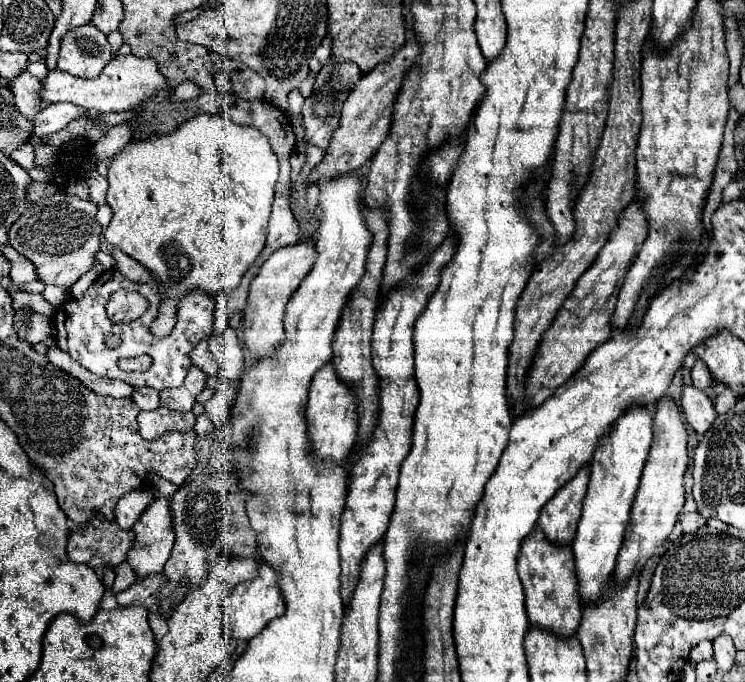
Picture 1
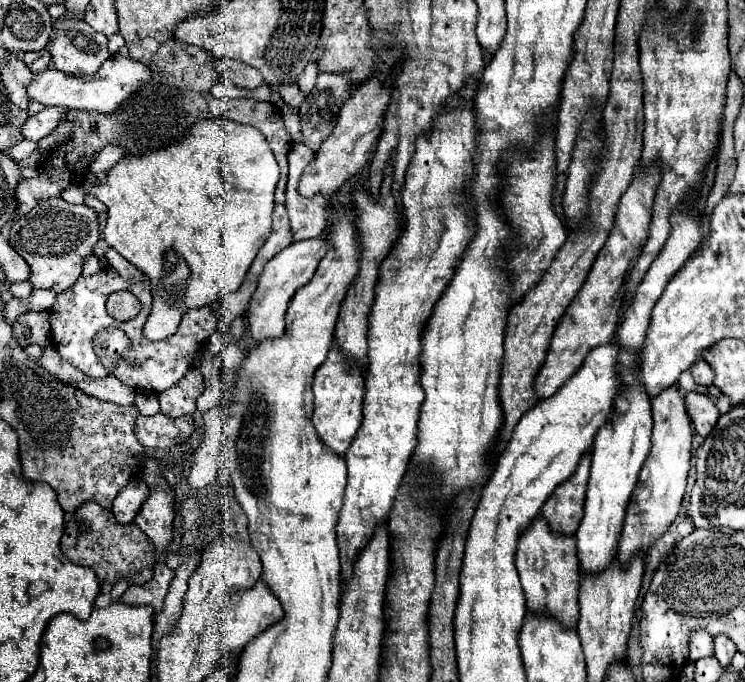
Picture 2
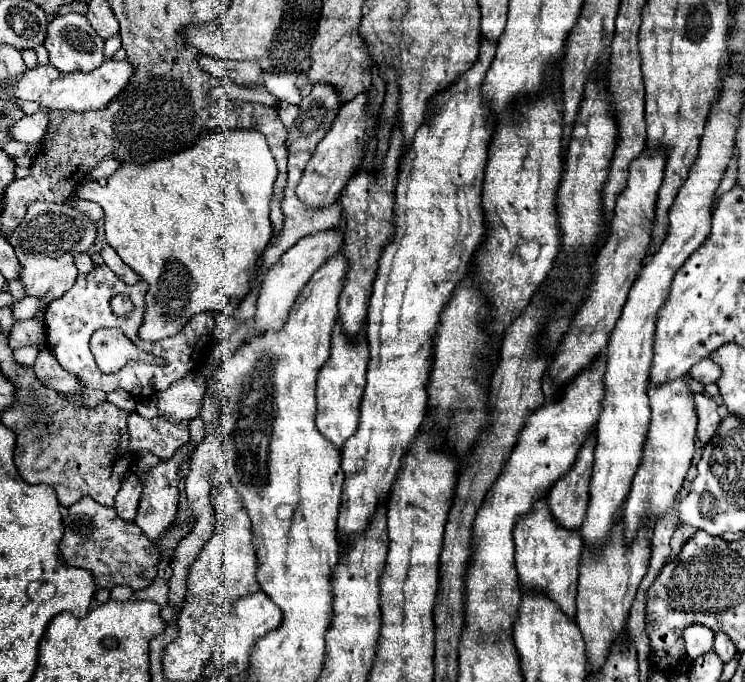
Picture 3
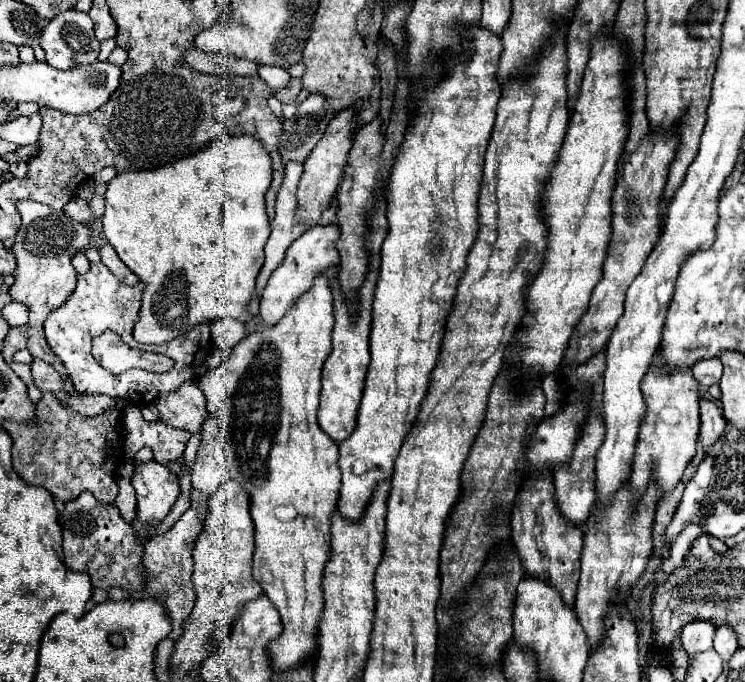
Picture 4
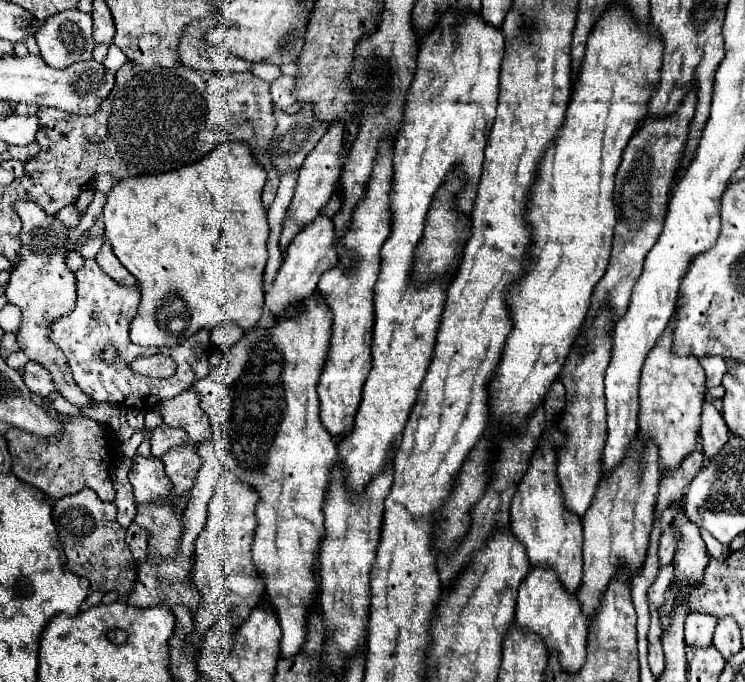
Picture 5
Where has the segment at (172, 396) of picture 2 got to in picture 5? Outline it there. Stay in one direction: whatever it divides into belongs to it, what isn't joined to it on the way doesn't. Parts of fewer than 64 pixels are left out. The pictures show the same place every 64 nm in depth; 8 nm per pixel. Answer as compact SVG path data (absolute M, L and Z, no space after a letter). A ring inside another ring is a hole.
M184 390L176 398L160 402L160 412L164 416L164 422L174 428L186 430L190 440L194 442L206 442L212 436L208 416L198 406L198 394L192 394L192 390Z

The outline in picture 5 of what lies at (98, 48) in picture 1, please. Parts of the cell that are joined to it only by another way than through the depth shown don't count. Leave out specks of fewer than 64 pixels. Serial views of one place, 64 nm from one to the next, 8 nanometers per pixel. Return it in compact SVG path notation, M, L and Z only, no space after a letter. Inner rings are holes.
M68 10L50 16L42 28L36 32L36 44L40 48L40 54L44 62L52 68L64 68L80 60L90 60L92 50L94 50L94 40L92 40L92 18L90 14L84 14L80 10Z

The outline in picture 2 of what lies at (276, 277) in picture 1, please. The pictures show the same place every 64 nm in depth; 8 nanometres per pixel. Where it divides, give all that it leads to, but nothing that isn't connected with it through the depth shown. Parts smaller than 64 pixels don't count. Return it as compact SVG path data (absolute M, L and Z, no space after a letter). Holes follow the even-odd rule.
M326 236L294 242L294 244L286 246L280 254L276 254L266 264L266 268L264 268L260 280L258 280L258 288L256 288L254 296L252 296L250 314L248 314L248 326L250 326L250 332L252 332L254 340L278 338L278 336L284 334L284 328L286 328L286 324L284 324L286 308L288 308L292 296L296 294L296 290L302 288L314 276L320 260L332 248L328 244L330 242L326 242Z

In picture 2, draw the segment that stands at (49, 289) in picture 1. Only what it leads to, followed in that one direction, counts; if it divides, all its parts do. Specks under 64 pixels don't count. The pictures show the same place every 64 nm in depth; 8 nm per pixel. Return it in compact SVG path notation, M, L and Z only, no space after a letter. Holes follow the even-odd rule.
M34 290L28 298L28 310L30 312L48 310L48 306L52 306L54 300L56 300L56 294L52 294L52 290Z

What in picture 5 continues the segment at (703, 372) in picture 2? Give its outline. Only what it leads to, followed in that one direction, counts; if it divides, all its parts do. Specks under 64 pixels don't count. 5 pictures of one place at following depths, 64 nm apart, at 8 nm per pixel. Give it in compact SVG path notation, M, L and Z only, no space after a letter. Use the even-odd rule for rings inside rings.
M704 356L700 358L702 368L706 370L706 386L720 386L722 384L722 376L726 374L726 362L724 358L716 358L716 356Z

